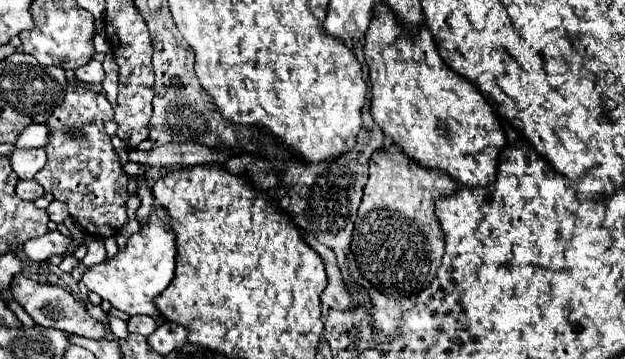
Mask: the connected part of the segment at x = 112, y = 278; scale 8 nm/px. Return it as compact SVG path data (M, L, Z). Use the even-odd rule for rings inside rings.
M157 207L149 217L149 225L139 233L131 235L127 249L117 253L113 259L103 261L101 265L89 267L83 275L83 283L89 291L95 291L101 299L109 301L115 309L125 311L129 315L149 315L163 323L159 309L155 307L155 297L165 291L165 287L173 279L175 269L175 235L167 227L169 217L163 207Z

